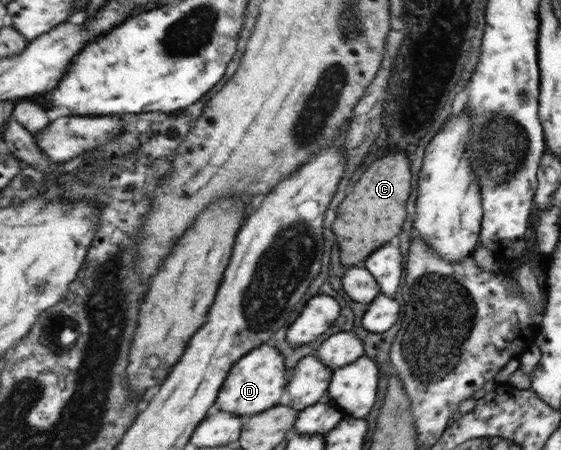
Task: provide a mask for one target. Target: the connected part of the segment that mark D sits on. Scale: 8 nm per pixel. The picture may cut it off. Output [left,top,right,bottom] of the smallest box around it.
[216,342,286,418]

